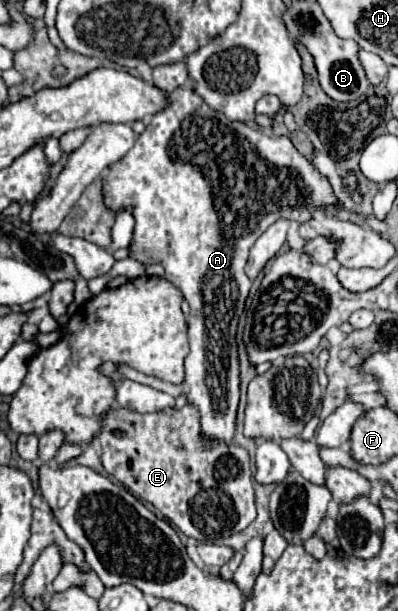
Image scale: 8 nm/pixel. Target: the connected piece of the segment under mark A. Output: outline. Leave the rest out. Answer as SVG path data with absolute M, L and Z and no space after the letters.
M180 87L168 95L166 109L162 109L152 117L150 125L146 125L146 129L138 135L134 147L126 153L126 157L110 165L108 173L102 177L102 195L104 205L110 211L122 211L126 207L132 207L136 225L128 247L130 257L140 261L142 265L160 263L166 269L166 279L182 291L182 295L190 305L188 315L190 353L184 361L186 377L180 385L150 379L126 365L116 367L114 363L102 365L102 373L106 373L108 377L112 375L114 379L120 381L130 379L150 385L158 391L172 395L174 399L184 395L188 405L194 405L198 409L202 439L224 441L226 445L232 445L236 431L236 409L240 401L240 365L238 365L236 335L238 335L238 321L244 311L244 303L252 285L252 281L242 281L248 251L254 245L254 241L278 219L306 223L310 221L314 211L326 205L340 207L328 177L324 177L304 155L300 155L288 137L268 137L260 131L250 129L240 121L228 121L222 113L210 109L202 101L202 97L198 97L192 89Z

